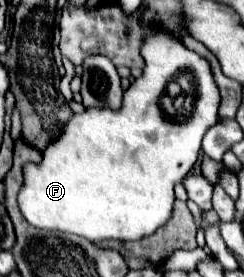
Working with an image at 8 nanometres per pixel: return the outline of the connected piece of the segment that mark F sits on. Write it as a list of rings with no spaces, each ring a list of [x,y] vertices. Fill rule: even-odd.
[[[154,24],[146,30],[142,38],[140,54],[144,62],[142,76],[132,82],[124,92],[124,102],[118,112],[110,108],[88,108],[82,114],[74,114],[72,120],[64,126],[64,136],[52,142],[44,154],[42,164],[24,166],[24,184],[20,188],[20,210],[24,218],[44,230],[60,230],[84,236],[92,244],[102,240],[140,240],[162,228],[172,216],[174,208],[174,184],[182,182],[184,176],[192,170],[200,154],[200,142],[210,126],[214,126],[220,108],[220,90],[214,82],[212,66],[206,58],[198,56],[194,50],[188,50],[180,38],[164,30],[160,24]],[[182,72],[190,72],[196,78],[196,104],[192,114],[182,122],[172,122],[166,118],[160,100],[166,94],[166,84]]]

